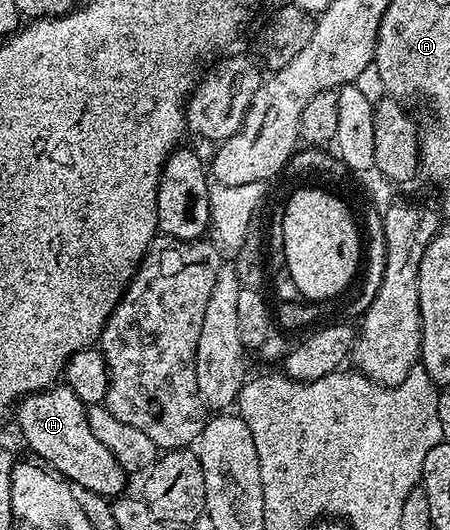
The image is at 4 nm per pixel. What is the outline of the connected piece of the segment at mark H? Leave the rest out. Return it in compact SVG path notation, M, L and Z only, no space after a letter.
M65 385L24 395L16 407L18 427L27 445L39 455L37 458L47 468L53 469L63 479L71 479L76 485L84 485L84 489L97 495L121 496L125 492L122 490L126 487L128 473L119 465L116 457L112 457L112 453L108 453L108 449L96 441L88 426L87 410L87 404L82 403L80 397L76 397L76 393Z

